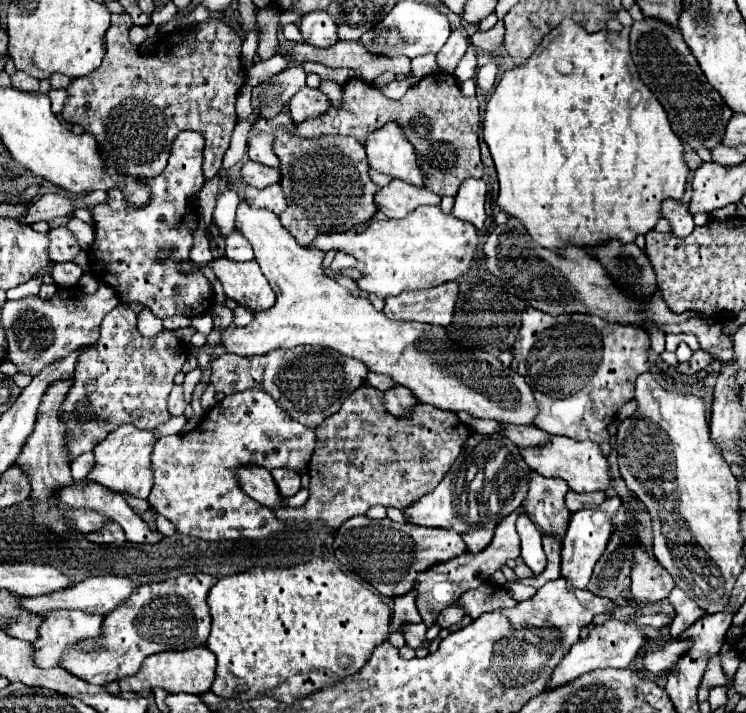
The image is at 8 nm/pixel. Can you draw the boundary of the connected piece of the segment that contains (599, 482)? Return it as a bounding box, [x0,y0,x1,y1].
[520,436,610,492]

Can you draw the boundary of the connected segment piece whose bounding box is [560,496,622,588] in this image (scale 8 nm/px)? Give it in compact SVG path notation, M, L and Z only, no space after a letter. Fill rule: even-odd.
M612 496L612 498L606 498L594 510L580 510L580 512L572 514L566 536L562 540L562 568L560 568L560 576L568 580L568 588L586 588L588 586L592 568L598 562L598 558L604 554L606 544L612 536L612 516L620 508L620 504L622 504L622 500L618 496Z

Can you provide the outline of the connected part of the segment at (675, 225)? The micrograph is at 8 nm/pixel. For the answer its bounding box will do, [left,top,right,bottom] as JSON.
[662,175,694,238]

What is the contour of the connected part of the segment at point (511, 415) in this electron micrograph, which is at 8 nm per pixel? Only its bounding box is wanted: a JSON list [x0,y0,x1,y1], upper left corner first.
[220,200,538,426]

